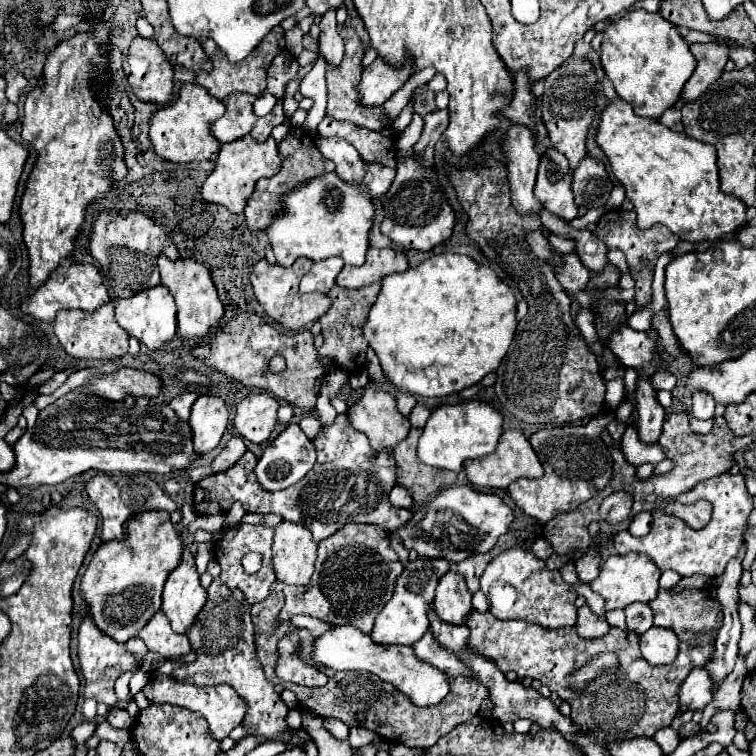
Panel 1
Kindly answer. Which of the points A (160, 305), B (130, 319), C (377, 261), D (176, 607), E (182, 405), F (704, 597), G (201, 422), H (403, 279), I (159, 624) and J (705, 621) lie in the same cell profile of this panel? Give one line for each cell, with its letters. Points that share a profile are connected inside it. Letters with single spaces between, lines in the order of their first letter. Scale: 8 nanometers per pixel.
A B
C
D
E
F J
G
H
I

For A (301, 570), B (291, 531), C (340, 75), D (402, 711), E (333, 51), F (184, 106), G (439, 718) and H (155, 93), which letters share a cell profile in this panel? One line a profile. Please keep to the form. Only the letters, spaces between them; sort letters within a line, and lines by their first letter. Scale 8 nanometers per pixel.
A B
C
D G
E
F
H

